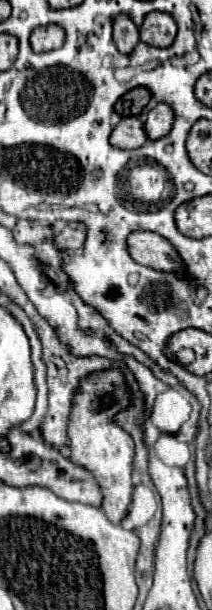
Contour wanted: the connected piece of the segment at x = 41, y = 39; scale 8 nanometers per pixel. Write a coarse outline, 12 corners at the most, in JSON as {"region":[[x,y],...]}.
{"region":[[48,24],[30,34],[34,52],[60,48],[62,28]]}

